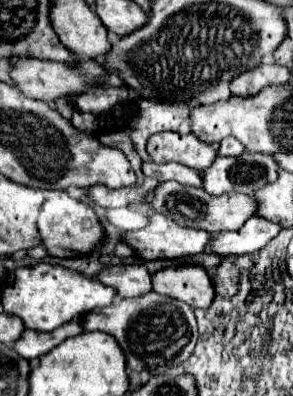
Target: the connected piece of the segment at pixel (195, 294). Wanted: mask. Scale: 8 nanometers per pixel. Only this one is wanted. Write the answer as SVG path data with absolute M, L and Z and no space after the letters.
M200 265L166 267L152 277L152 289L184 301L194 309L208 309L214 301L214 281Z

